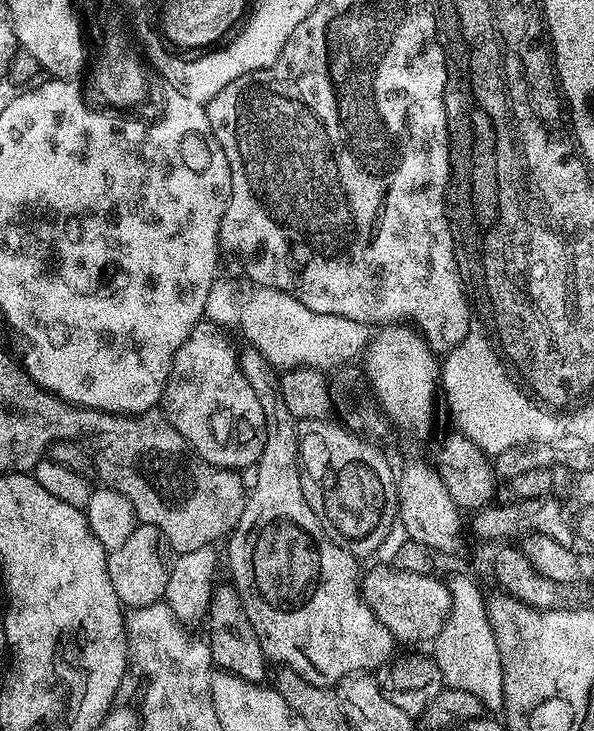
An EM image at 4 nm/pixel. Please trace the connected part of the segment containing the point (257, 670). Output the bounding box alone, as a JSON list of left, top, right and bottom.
[206,582,266,682]

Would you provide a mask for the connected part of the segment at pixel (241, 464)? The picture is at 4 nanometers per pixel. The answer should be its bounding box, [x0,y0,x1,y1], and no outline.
[162,322,266,470]

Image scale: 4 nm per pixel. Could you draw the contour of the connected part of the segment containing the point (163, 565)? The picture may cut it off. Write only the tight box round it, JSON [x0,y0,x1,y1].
[108,523,170,610]

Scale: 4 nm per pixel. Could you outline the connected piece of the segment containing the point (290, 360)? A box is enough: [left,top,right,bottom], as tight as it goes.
[240,287,369,370]

